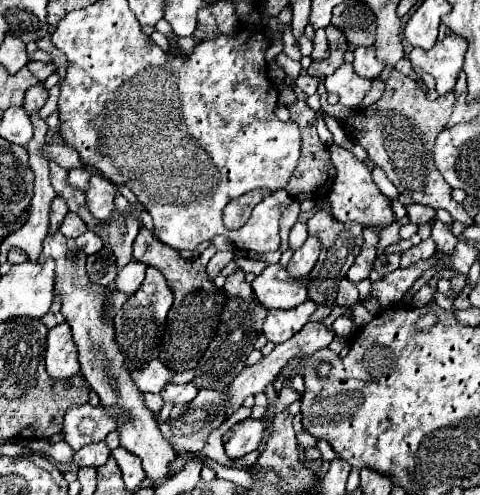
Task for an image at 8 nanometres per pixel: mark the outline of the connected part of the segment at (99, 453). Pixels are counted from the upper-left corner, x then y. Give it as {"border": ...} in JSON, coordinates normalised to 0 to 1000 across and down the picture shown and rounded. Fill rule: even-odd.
{"border":[[[217,891],[188,895],[160,911],[150,923],[150,935],[158,943],[208,943],[225,931],[229,907],[221,903]]]}

